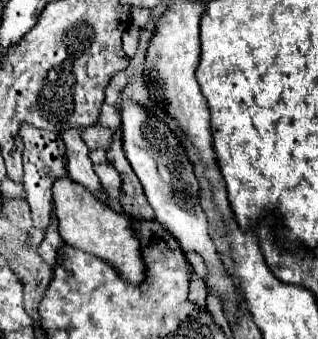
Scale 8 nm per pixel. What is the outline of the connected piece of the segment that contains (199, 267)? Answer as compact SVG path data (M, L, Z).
M187 252L185 256L187 256L187 260L189 260L189 262L193 262L195 274L197 274L201 280L207 280L207 276L209 276L209 270L207 270L207 266L205 266L205 260L201 258L201 254L193 254L193 252Z

